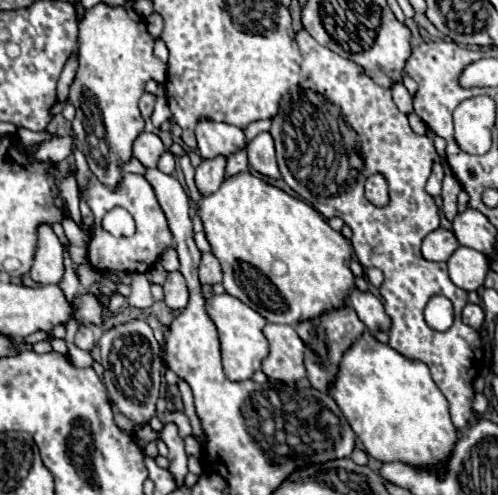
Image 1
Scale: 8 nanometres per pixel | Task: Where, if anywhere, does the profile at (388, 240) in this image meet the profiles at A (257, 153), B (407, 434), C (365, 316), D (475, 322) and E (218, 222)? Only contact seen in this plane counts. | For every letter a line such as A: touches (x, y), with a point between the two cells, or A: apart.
A: touches (275, 153)
B: touches (431, 378)
C: touches (384, 309)
D: touches (464, 322)
E: touches (312, 206)

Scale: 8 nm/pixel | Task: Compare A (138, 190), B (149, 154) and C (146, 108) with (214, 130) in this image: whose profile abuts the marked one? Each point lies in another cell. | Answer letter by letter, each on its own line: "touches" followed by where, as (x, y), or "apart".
A: apart
B: apart
C: apart

